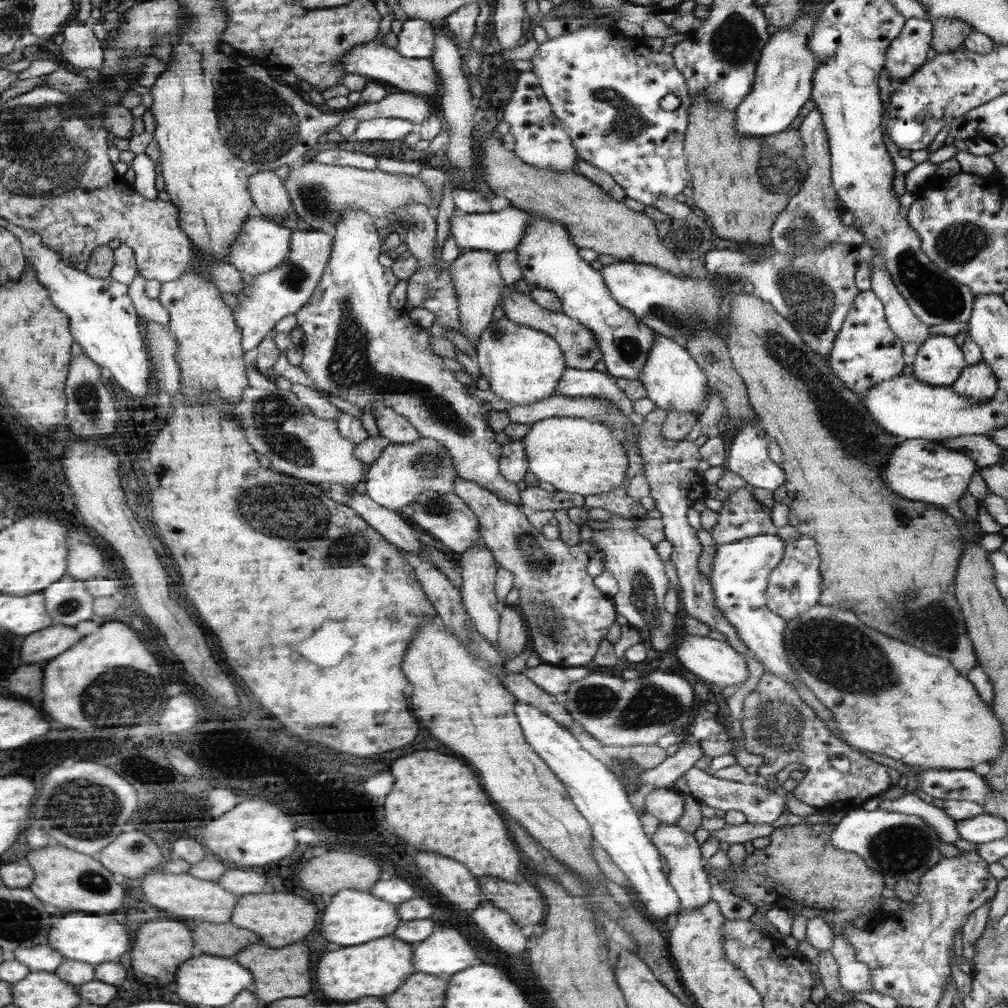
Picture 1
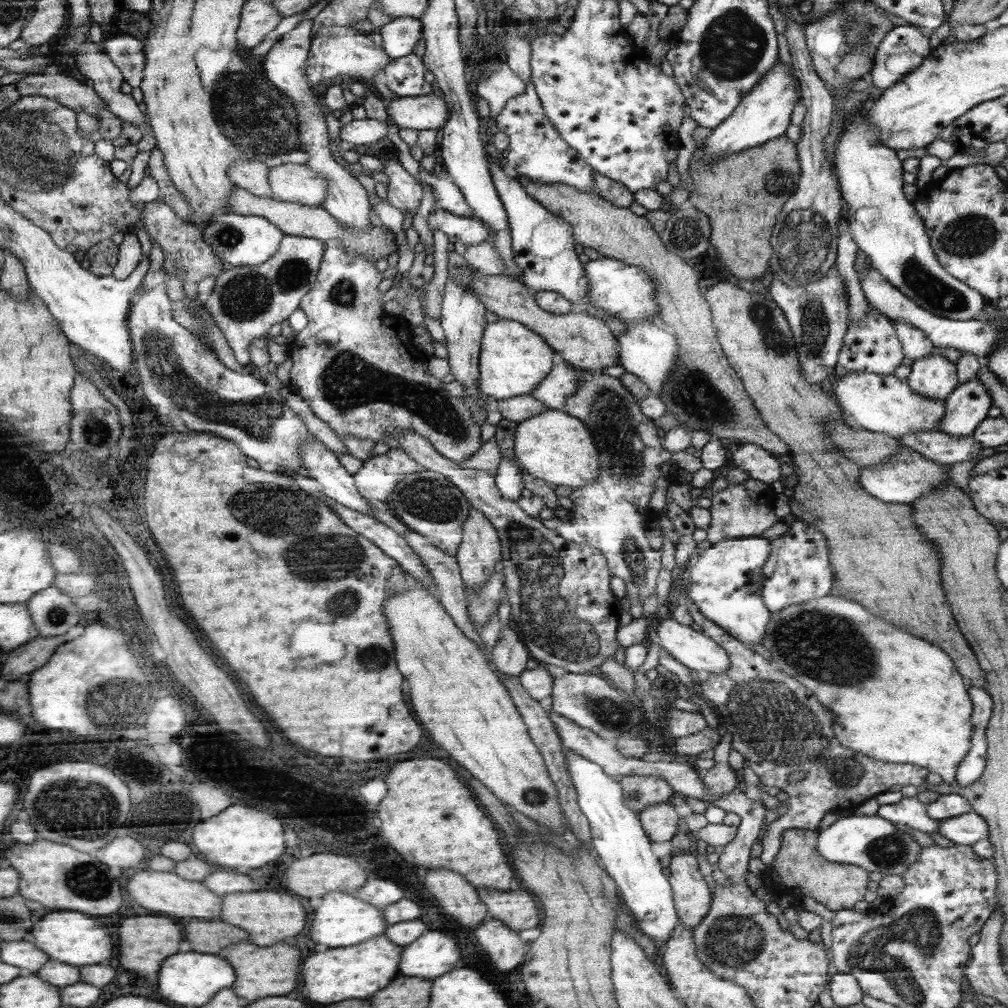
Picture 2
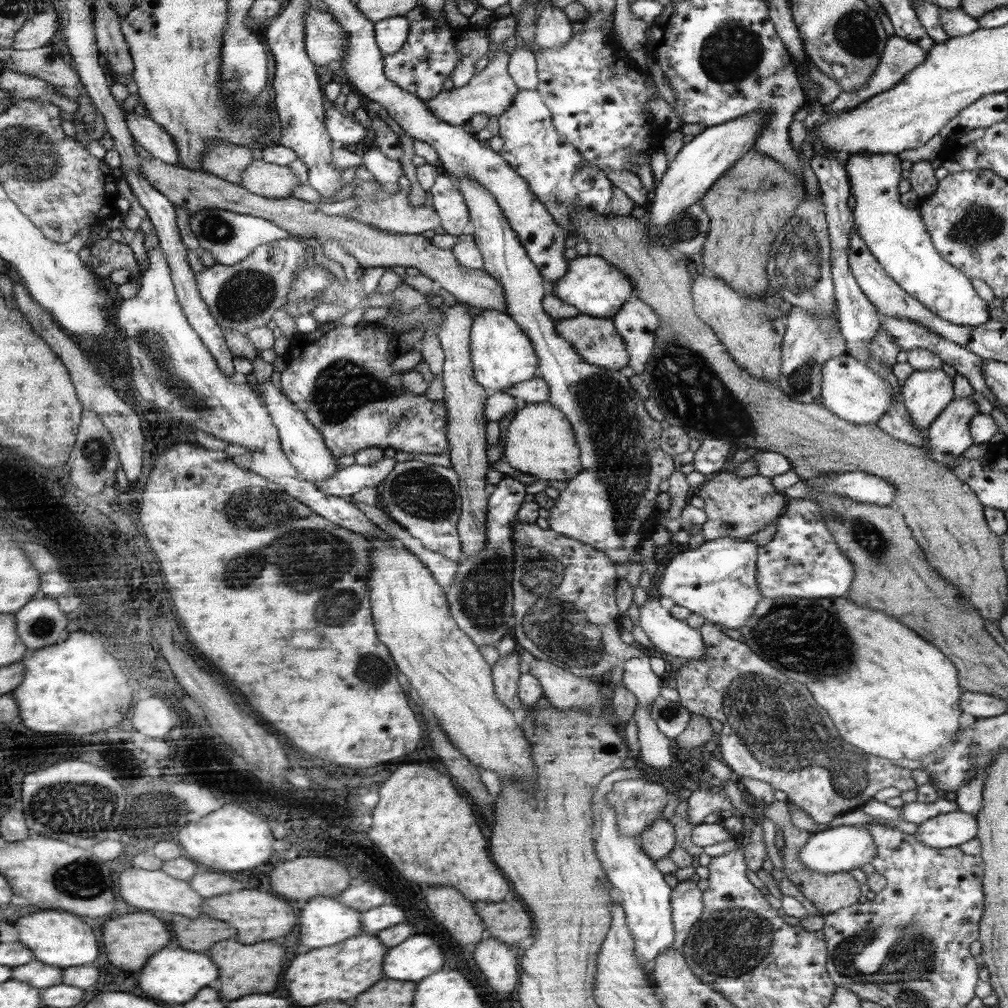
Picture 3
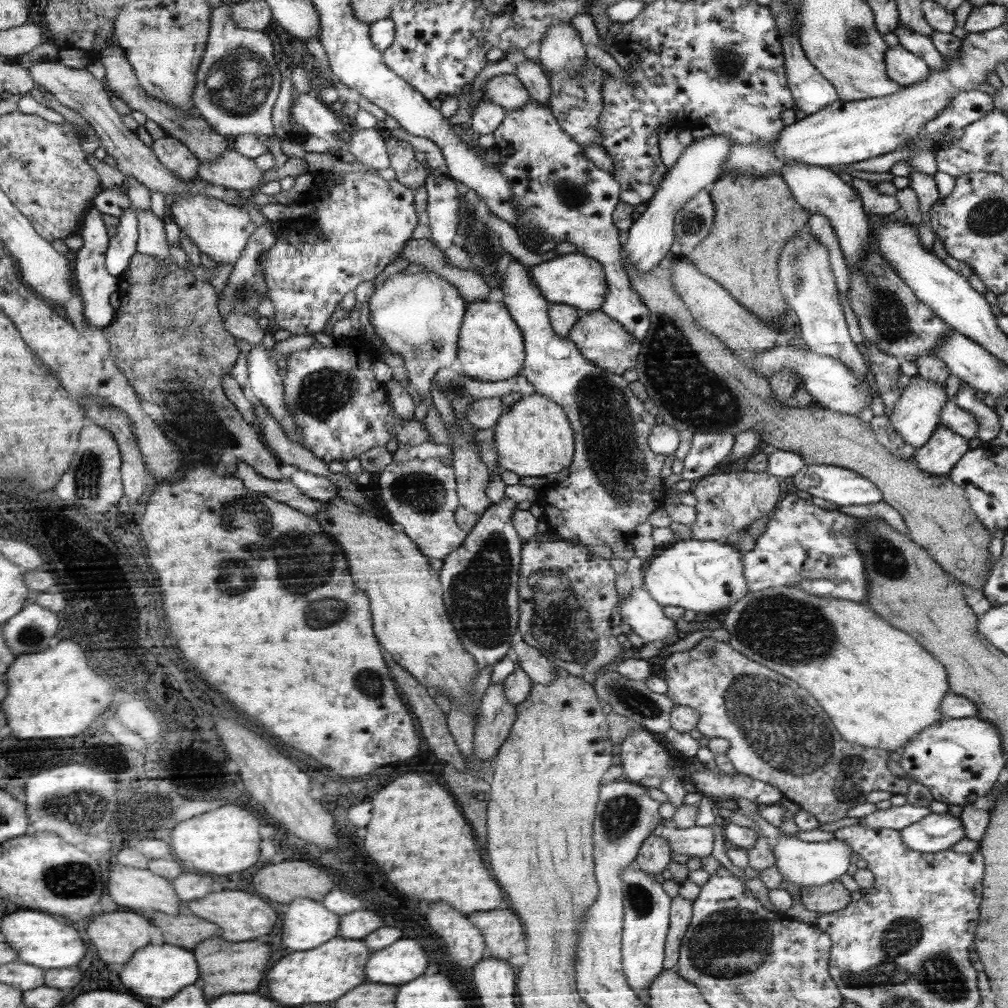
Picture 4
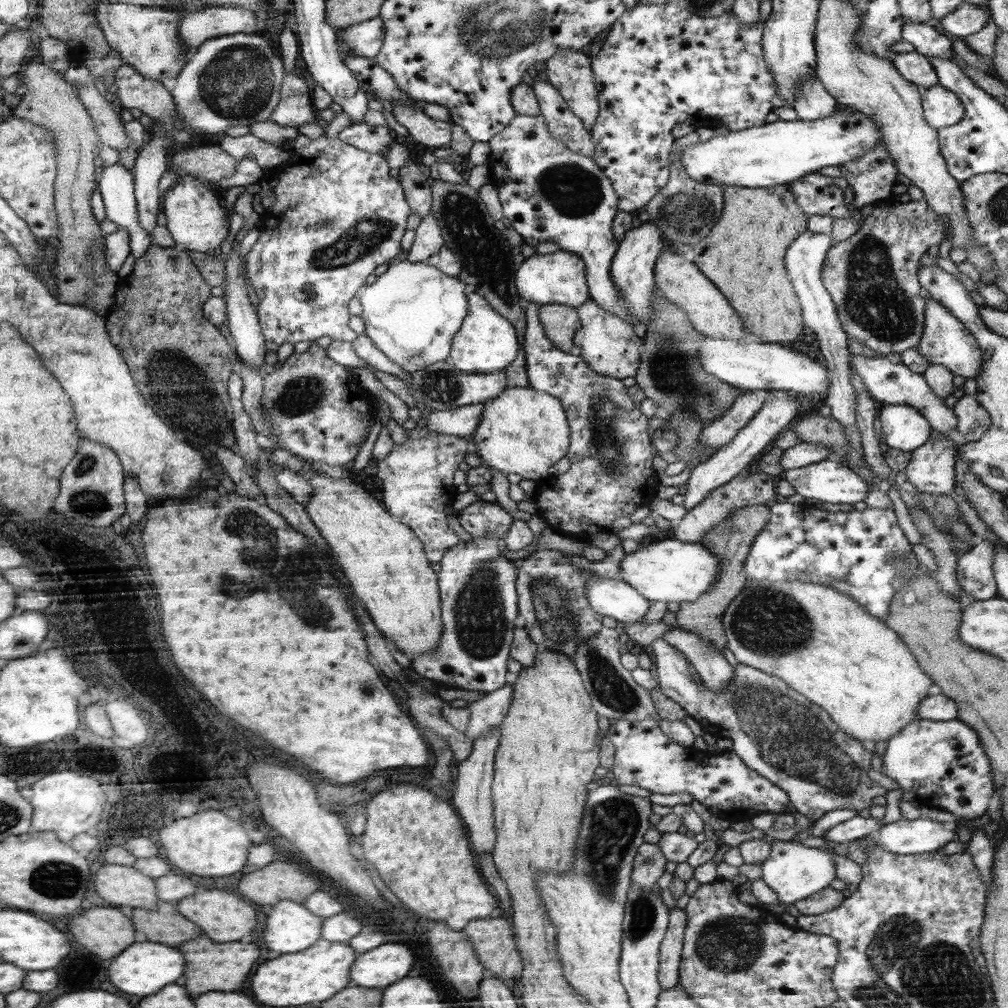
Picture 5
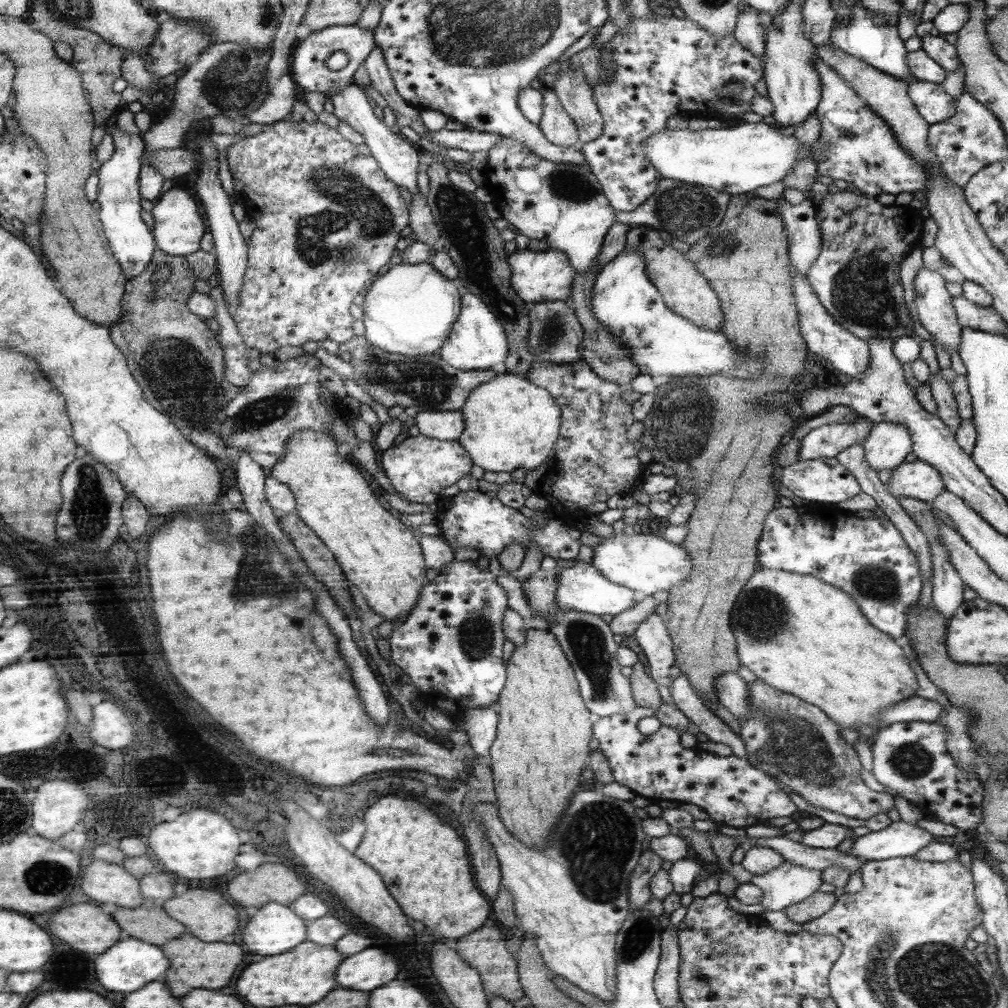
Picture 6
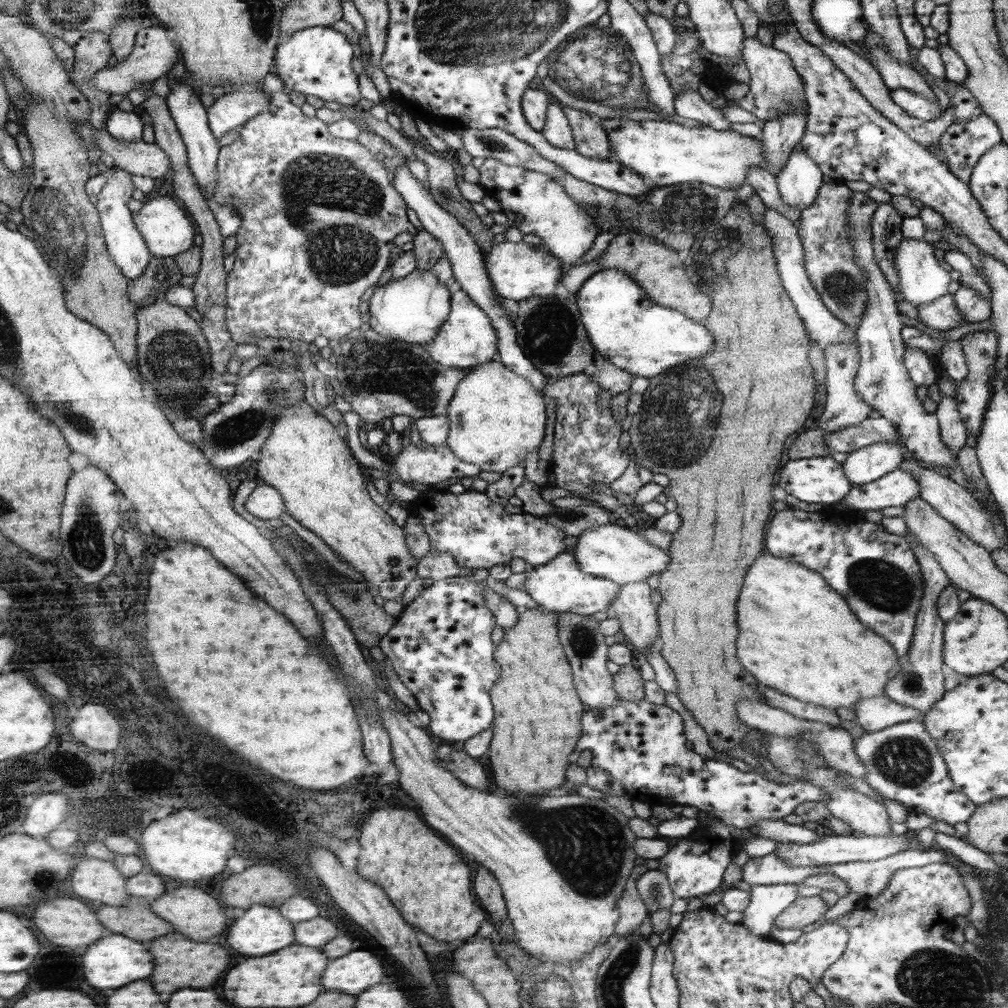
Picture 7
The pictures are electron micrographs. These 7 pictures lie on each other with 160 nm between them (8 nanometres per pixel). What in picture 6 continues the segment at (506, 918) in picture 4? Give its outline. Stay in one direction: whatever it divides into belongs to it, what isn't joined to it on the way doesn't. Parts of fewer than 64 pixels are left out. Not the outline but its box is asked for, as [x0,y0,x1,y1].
[453,926,524,1001]

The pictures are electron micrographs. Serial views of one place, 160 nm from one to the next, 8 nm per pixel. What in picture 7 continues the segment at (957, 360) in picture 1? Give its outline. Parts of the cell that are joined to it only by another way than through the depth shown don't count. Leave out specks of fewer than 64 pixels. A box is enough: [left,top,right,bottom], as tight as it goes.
[842,442,905,484]

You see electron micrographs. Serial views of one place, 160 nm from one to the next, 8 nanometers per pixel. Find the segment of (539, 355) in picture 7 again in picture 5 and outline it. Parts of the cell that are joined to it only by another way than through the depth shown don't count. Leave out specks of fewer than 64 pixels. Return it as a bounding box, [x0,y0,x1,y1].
[538,304,582,353]

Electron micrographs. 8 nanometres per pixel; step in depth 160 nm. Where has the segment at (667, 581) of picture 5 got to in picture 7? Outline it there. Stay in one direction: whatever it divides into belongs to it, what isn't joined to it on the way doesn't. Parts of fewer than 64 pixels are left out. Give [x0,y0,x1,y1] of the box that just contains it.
[573,520,671,586]

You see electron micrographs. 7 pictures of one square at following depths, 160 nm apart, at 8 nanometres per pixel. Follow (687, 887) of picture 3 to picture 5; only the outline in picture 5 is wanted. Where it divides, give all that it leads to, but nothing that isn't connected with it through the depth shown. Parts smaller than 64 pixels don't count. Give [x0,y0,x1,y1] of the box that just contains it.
[658,907,688,990]

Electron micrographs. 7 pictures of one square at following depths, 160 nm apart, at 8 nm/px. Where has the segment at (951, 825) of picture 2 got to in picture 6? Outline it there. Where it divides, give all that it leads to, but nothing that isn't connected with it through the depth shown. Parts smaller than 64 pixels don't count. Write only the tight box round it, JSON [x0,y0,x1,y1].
[850,822,934,860]

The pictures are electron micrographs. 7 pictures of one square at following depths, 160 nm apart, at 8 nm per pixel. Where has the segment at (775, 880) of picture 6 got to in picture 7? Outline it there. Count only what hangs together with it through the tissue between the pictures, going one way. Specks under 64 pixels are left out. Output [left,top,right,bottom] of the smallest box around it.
[740,884,802,936]

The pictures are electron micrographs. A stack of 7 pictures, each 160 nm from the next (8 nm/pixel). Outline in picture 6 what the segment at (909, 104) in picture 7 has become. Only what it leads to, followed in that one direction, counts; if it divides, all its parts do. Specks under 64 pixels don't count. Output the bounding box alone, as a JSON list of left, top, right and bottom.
[908,79,956,124]

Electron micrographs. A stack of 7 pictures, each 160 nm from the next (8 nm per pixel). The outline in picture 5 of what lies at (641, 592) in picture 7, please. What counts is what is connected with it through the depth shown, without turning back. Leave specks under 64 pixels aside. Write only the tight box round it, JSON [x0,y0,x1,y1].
[651,638,889,824]

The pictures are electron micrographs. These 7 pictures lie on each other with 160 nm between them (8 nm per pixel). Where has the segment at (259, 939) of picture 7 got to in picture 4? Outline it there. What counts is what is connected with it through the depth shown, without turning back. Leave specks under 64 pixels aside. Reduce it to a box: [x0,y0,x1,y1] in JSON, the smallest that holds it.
[282,900,341,950]

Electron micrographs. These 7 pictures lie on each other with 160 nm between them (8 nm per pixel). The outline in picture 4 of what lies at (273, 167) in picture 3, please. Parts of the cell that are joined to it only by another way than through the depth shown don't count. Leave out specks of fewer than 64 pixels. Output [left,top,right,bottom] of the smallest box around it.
[196,148,264,191]

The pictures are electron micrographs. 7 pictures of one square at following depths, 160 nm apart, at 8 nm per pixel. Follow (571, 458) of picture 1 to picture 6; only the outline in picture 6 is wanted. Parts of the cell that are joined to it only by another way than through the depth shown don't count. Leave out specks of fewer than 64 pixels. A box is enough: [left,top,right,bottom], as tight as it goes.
[457,369,562,472]

